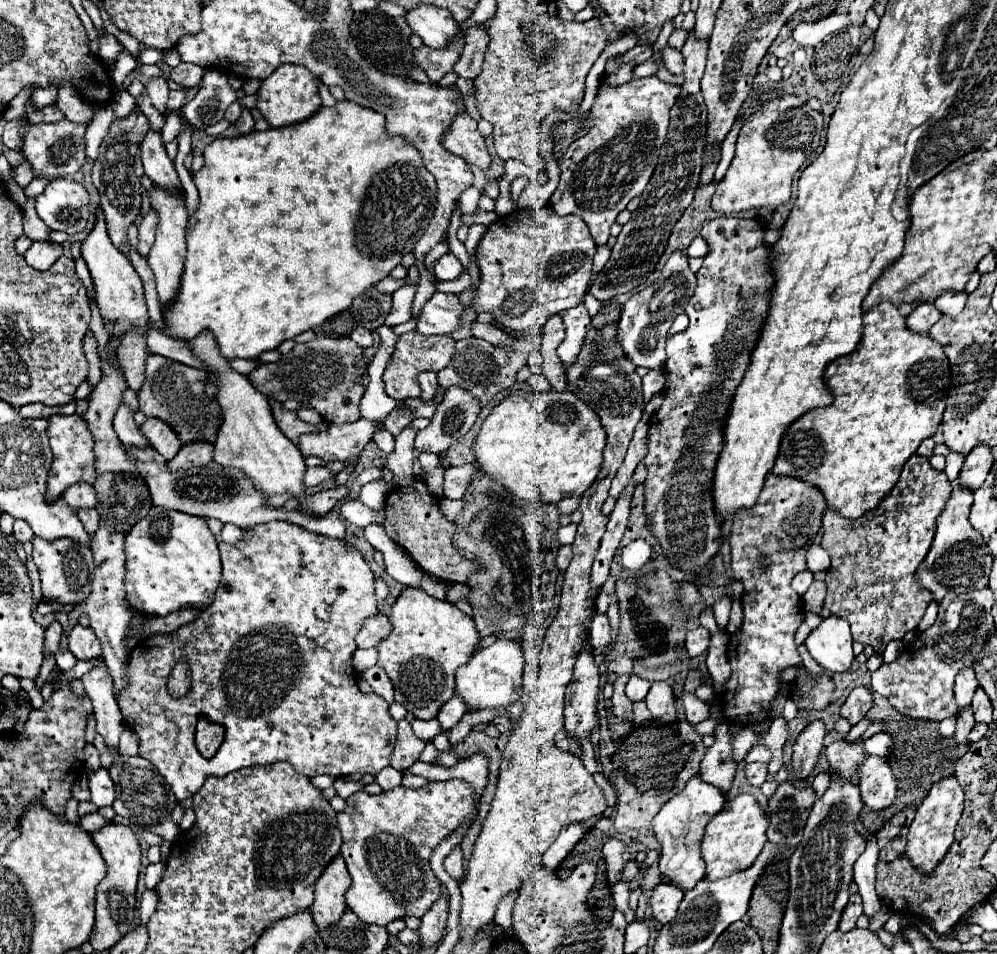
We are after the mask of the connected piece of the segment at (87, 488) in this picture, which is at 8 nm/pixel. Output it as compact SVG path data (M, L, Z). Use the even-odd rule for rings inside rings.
M75 483L75 485L71 485L69 489L65 489L63 499L65 499L65 503L73 511L77 511L77 509L89 509L89 507L97 505L95 489L89 483Z

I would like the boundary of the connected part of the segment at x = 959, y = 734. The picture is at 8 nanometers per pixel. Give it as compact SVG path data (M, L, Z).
M959 707L957 711L957 729L955 729L955 739L959 739L959 743L967 741L967 733L973 729L975 719L973 719L973 711L971 707Z

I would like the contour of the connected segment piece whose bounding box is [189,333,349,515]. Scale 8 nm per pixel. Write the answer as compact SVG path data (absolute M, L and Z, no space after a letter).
M201 333L193 341L189 341L189 347L195 351L197 357L203 357L207 365L211 365L209 383L215 383L219 387L217 401L221 405L223 425L219 429L219 439L215 441L213 461L247 473L255 481L257 489L261 489L267 495L289 493L291 497L299 497L301 499L299 507L307 509L307 513L315 515L329 513L341 499L349 497L347 485L339 485L329 491L315 493L313 497L305 497L303 455L291 441L287 441L287 437L283 437L283 433L279 433L279 427L271 417L271 407L267 405L265 395L259 393L245 375L239 375L237 371L231 369L229 361L219 353L215 339L209 333Z

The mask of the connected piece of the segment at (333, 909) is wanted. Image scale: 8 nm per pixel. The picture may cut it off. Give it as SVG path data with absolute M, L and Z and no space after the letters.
M335 857L331 861L331 867L325 869L323 877L315 883L315 903L311 907L313 919L319 925L319 929L327 931L327 927L337 925L343 913L347 911L345 903L345 891L351 887L351 877L347 873L345 861Z

